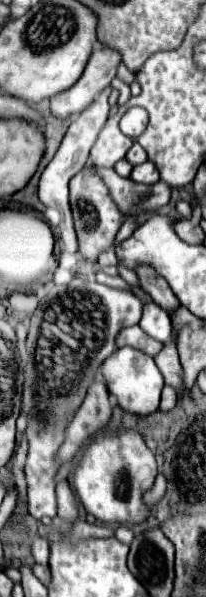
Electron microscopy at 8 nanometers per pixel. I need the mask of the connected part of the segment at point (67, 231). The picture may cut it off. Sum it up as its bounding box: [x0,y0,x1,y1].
[39,85,111,239]

